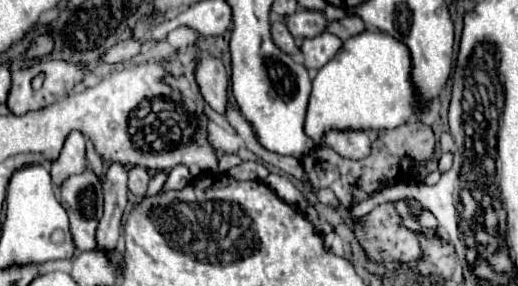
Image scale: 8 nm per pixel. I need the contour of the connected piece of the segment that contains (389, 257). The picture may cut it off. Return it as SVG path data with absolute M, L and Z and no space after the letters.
M393 202L381 204L363 216L363 228L353 228L367 256L375 262L415 262L419 254L417 236L401 226Z

